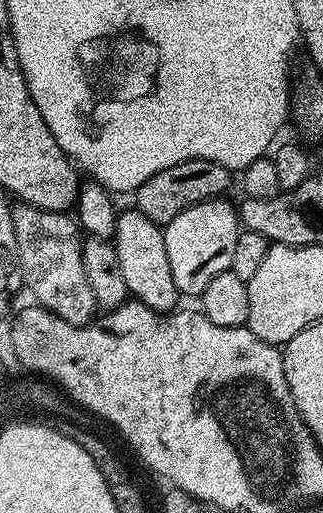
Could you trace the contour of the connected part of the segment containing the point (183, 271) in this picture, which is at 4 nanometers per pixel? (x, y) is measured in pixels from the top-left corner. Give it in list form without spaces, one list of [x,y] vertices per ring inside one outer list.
[[[216,199],[189,207],[177,215],[177,219],[162,226],[162,230],[165,255],[169,255],[169,271],[173,271],[173,283],[177,283],[184,298],[198,298],[216,275],[230,270],[241,226],[236,206],[230,205],[227,199]]]

